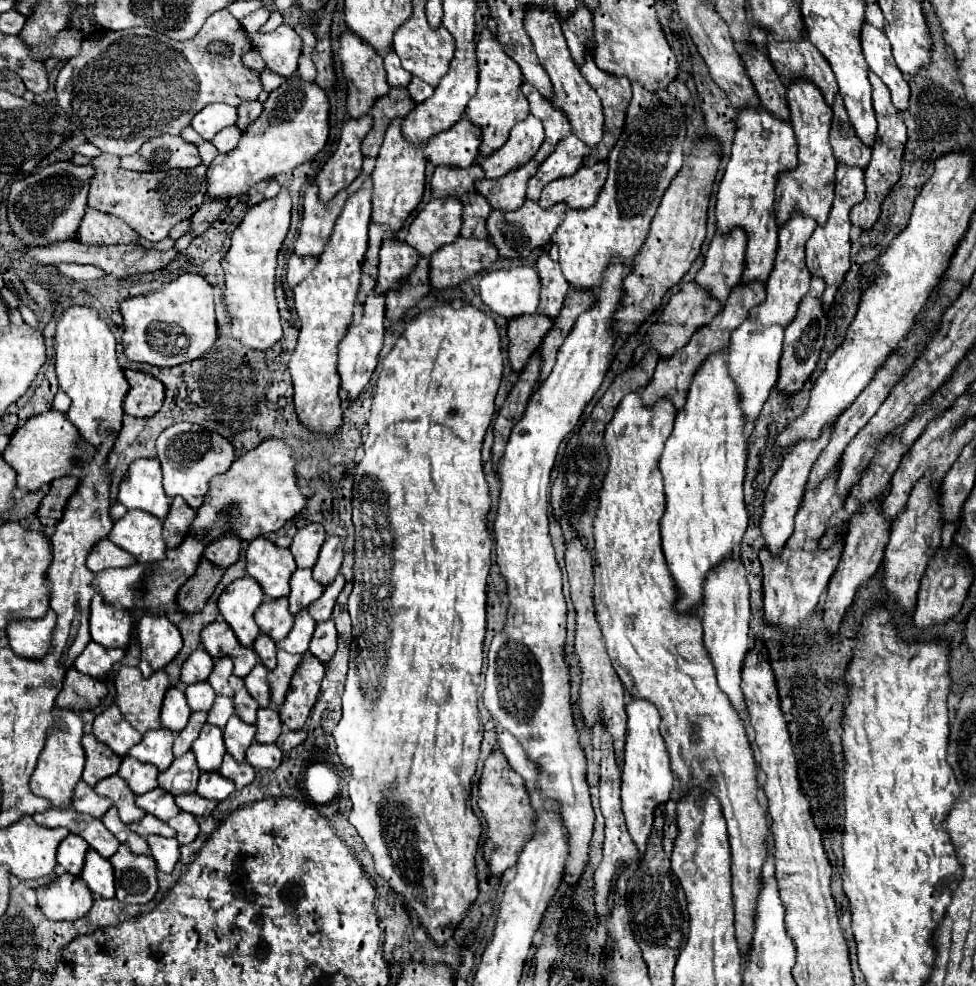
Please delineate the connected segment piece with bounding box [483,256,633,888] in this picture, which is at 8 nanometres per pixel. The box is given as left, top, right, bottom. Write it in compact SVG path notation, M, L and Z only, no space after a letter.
M617 256L609 262L607 270L603 272L603 282L599 286L599 296L593 306L583 312L569 336L565 338L563 346L557 352L557 362L551 374L541 380L525 408L523 418L513 426L509 442L505 446L505 454L499 462L499 478L501 478L501 494L497 516L493 522L493 536L495 536L495 552L497 552L497 566L507 580L507 594L509 594L509 610L507 610L507 624L503 628L505 638L493 638L489 648L489 668L485 676L485 692L483 704L491 712L493 720L517 736L523 744L527 756L537 764L541 770L539 774L539 788L547 798L553 798L561 804L561 816L569 828L569 850L571 856L565 868L565 882L569 888L579 880L579 874L585 868L589 840L593 834L593 808L589 800L589 788L585 780L585 752L579 746L579 734L573 724L571 704L569 704L569 676L567 666L563 660L563 642L565 642L565 598L561 590L561 568L555 560L555 548L549 538L549 474L555 464L557 448L563 438L575 428L579 416L583 414L589 400L595 396L597 388L603 382L603 376L613 360L615 354L615 332L613 332L613 316L623 304L623 280L631 272L633 264L621 262Z

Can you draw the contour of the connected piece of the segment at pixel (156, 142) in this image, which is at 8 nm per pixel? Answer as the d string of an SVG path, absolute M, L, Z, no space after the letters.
M161 134L147 140L139 152L121 158L121 166L137 172L169 170L169 168L195 168L201 164L195 144L185 142L181 136Z

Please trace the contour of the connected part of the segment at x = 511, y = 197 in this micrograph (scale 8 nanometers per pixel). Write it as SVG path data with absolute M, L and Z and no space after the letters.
M529 160L527 164L521 164L519 168L513 168L511 172L503 174L501 178L489 180L483 178L479 184L475 184L475 190L485 196L485 200L499 210L517 210L525 202L525 190L527 180L537 172L539 162Z

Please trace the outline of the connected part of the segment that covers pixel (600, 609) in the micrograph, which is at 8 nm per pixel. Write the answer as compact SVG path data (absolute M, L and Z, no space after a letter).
M629 392L623 396L615 416L605 428L603 446L607 448L609 466L599 488L599 506L593 520L593 602L597 622L603 632L603 640L613 662L615 672L621 682L627 686L629 694L637 698L645 698L653 702L661 714L661 736L665 738L671 770L681 778L687 786L703 786L711 790L723 808L723 816L729 828L731 842L731 872L733 872L733 898L735 898L735 928L741 952L745 952L753 938L753 910L759 892L761 866L767 854L765 836L769 834L769 816L757 800L757 766L753 760L751 744L745 736L745 726L741 724L735 708L731 706L725 692L719 690L715 680L715 670L707 650L703 648L703 628L697 614L679 614L673 610L675 602L675 584L667 570L663 552L661 552L661 536L659 536L659 520L665 512L665 494L663 480L659 472L659 456L665 440L673 430L675 406L669 398L659 398L655 404L643 404L641 392Z

